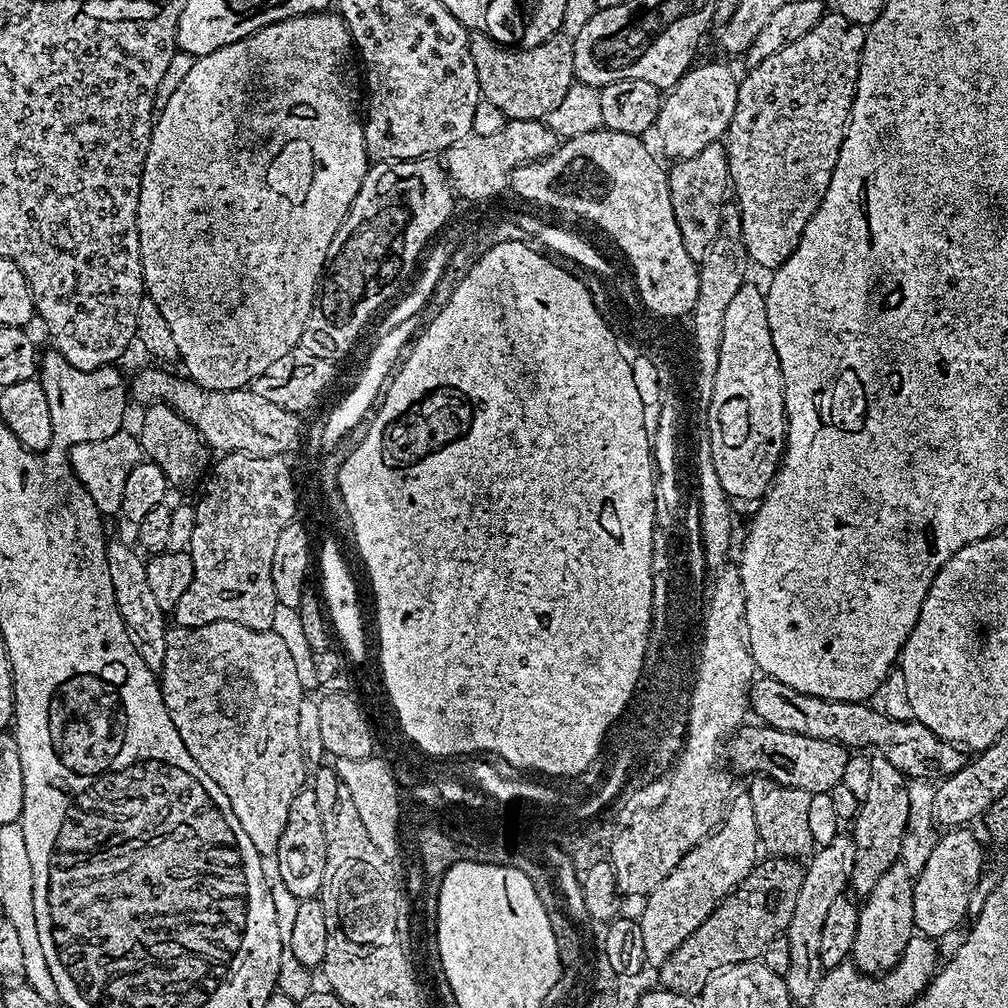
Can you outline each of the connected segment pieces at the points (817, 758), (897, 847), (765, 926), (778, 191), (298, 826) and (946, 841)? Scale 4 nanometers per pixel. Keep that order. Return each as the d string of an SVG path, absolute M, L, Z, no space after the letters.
M741 726L726 741L726 764L733 773L763 774L769 780L807 792L832 792L843 781L850 752L826 738L810 738L767 726Z
M873 755L870 759L870 786L866 798L859 801L856 821L852 824L852 848L850 844L850 867L846 880L851 891L863 898L870 894L874 882L890 870L890 866L900 859L902 838L906 834L906 822L910 812L910 798L906 777L898 768L886 762L886 758Z
M769 855L767 859L757 859L750 874L716 905L702 926L658 965L659 983L667 991L695 997L717 970L738 962L760 960L764 947L775 936L787 933L790 914L794 914L794 902L798 902L798 890L802 887L804 868L799 859L791 856Z
M825 11L818 26L814 26L814 30L810 30L810 34L802 34L802 38L798 38L798 42L790 42L790 46L782 46L782 50L778 50L778 54L770 54L770 58L766 58L761 64L751 65L747 69L749 72L739 81L738 106L734 106L734 118L730 118L730 126L723 146L728 152L728 179L734 196L736 192L734 203L740 210L744 245L748 251L749 261L755 267L757 264L760 268L775 270L782 262L786 262L786 258L790 258L790 254L794 254L794 250L806 230L806 222L810 222L810 218L818 210L818 206L830 186L830 178L834 174L834 166L838 162L838 150L844 141L844 130L848 126L848 116L852 113L852 103L860 73L860 59L864 49L865 31L865 25L850 22L850 18L846 18L841 12Z
M305 786L290 802L290 814L286 814L286 826L274 853L276 872L284 888L297 901L319 897L322 878L326 874L326 834L322 830L322 813L318 810L318 798L314 798L311 786Z
M961 826L945 831L931 845L928 857L923 857L914 876L914 928L921 936L939 938L952 932L968 916L970 890L979 881L986 868L984 852L976 836L967 827Z

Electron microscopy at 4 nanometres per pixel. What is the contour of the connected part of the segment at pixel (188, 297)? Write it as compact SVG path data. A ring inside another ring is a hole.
M335 11L291 16L259 28L254 34L230 46L222 46L210 54L195 57L186 78L178 82L178 90L163 101L155 117L138 198L138 238L144 290L147 299L162 310L162 318L166 318L170 326L170 334L174 334L179 363L184 364L187 379L206 390L247 388L263 372L270 370L270 366L274 366L282 354L299 345L306 318L312 303L316 301L316 290L324 272L330 242L334 242L334 234L338 234L338 226L342 226L370 167L362 112L356 109L356 88L352 85L352 56L354 60L351 32Z

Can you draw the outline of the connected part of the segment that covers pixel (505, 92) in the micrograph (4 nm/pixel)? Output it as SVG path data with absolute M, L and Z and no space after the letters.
M469 31L470 58L478 70L478 86L483 99L494 102L508 120L541 120L562 102L576 75L574 70L573 37L552 34L541 44L505 46L496 43L484 32Z

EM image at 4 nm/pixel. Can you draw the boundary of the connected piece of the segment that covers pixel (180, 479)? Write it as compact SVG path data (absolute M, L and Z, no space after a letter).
M159 402L147 405L144 425L138 431L138 439L143 455L158 466L162 466L162 474L166 474L169 485L187 490L191 484L199 485L205 479L210 468L210 449L203 438L179 416L170 406Z

